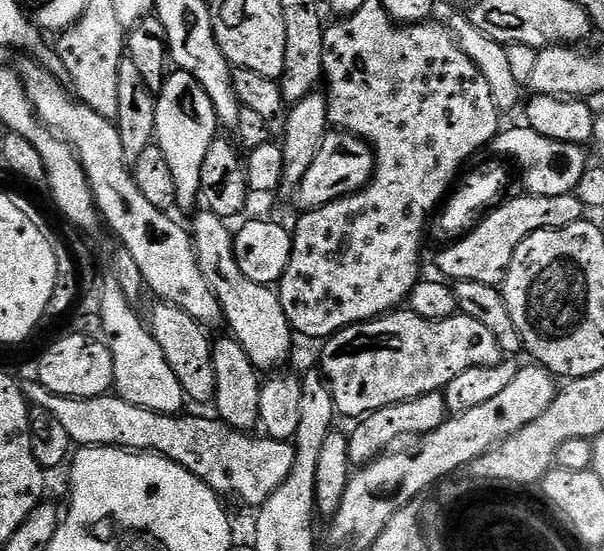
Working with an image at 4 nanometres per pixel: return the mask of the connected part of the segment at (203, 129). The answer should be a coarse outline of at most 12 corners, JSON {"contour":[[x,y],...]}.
{"contour":[[173,69],[158,92],[154,142],[177,211],[197,209],[217,137],[210,96]]}

